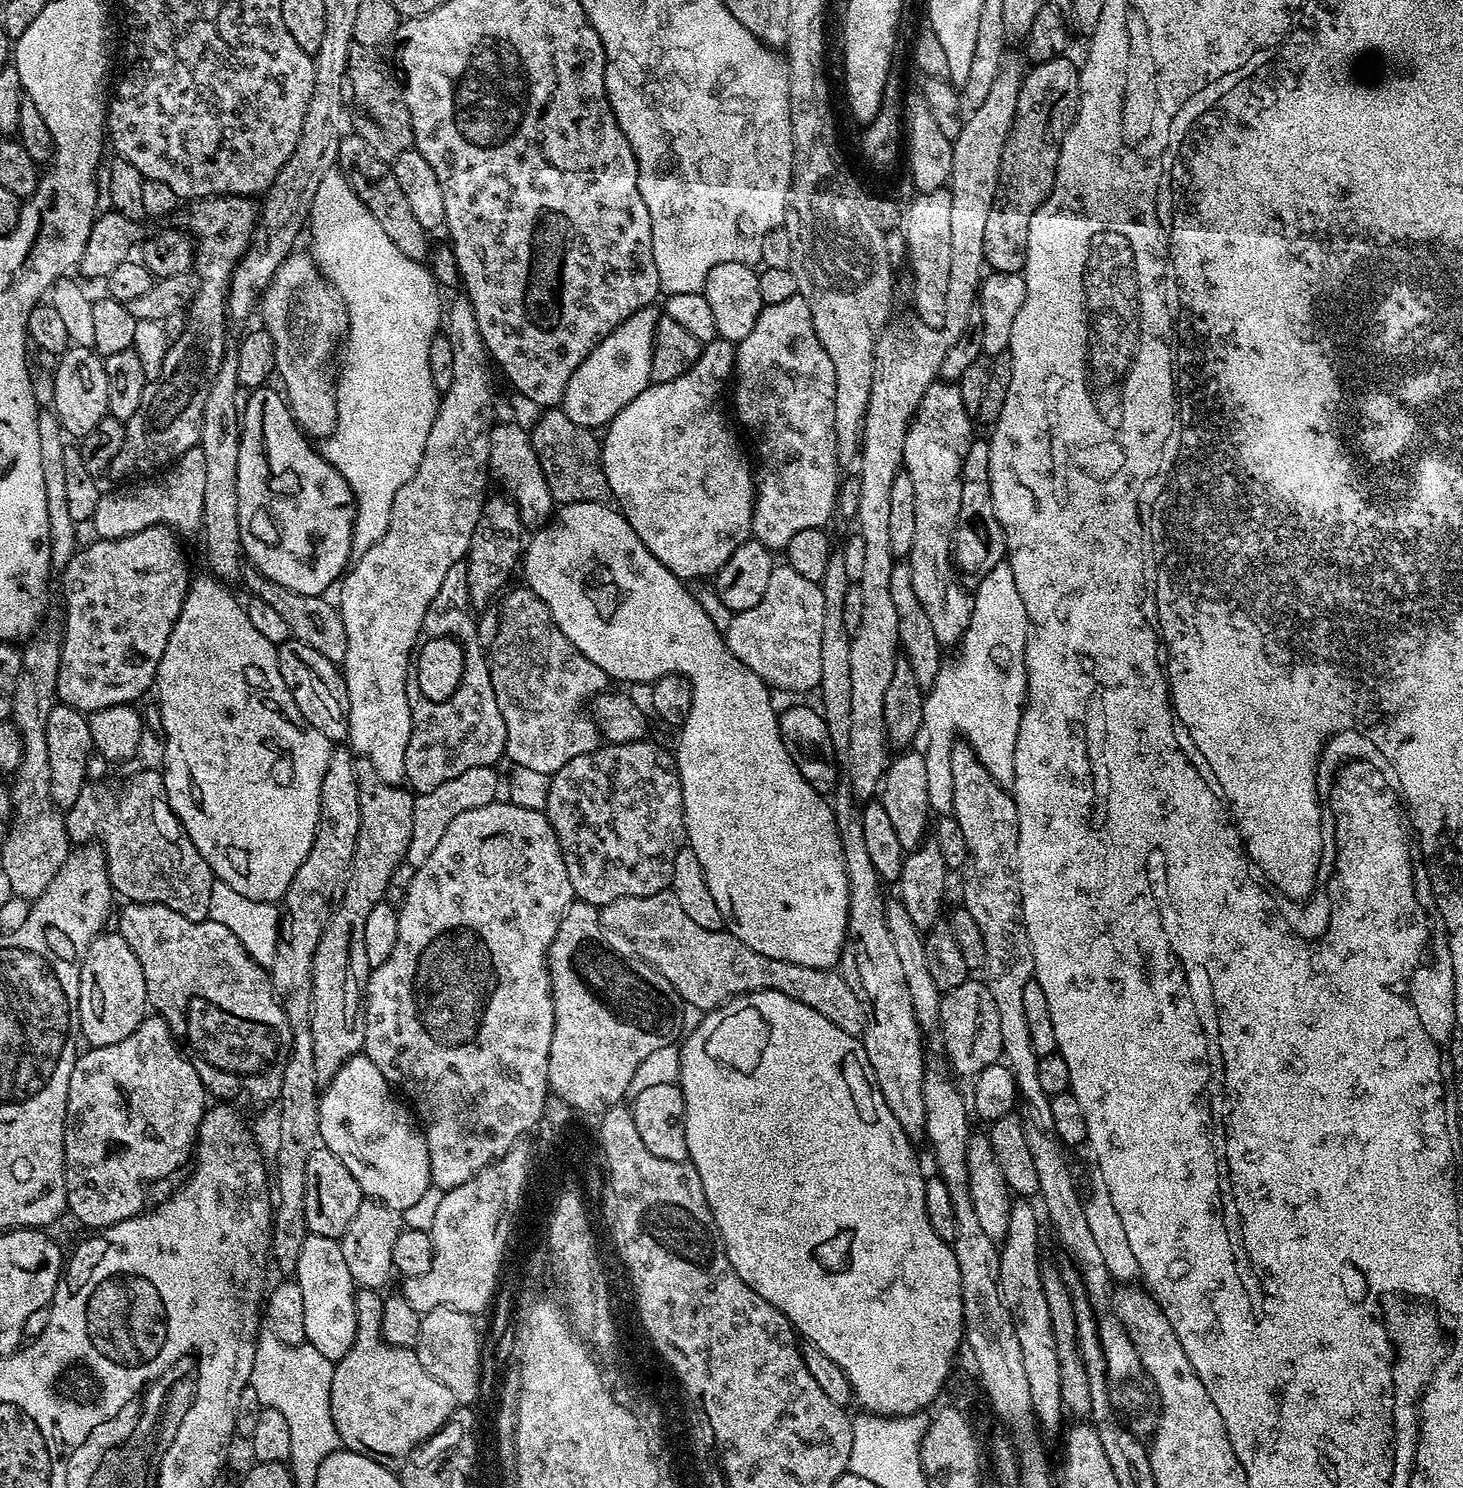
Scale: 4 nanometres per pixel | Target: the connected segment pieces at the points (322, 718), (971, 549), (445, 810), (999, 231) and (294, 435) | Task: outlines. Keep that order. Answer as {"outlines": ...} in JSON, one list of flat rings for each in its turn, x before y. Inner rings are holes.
{"outlines":[[[289,638,278,645,276,657,282,682,286,682,298,710,302,710,302,718,306,718,314,730,322,730,328,740,347,741,348,687,343,671,334,662,330,662,330,658,322,658,314,646,295,638]],[[973,439,962,462,962,502,960,519,954,533,954,564,965,577,979,578,990,574,994,566,1005,563,1004,531,994,514,994,498,990,494,990,446,988,440]],[[474,766,458,774,458,778,450,778,450,782,442,782,442,786,435,790,419,793,414,799,414,826,410,830,410,846,406,863,420,868,430,853,438,846,446,826,458,818,466,810,478,810,478,806,497,803,498,782,502,779,501,773,496,773,493,766]],[[1067,55,1032,64,1018,90,1018,106,1004,143,996,197,986,221,985,262,994,272,1023,273,1030,218,1042,206,1056,181,1056,167,1064,136,1080,105,1080,68]],[[265,386,247,393,248,401,242,404,242,423,240,425,240,445,238,446,238,526,240,527,240,546,247,563,257,568,270,582,278,582,278,586,286,586,286,590,306,594,307,596,323,596,327,588,333,587,343,577,352,556,352,529,356,527,356,501,342,474,330,466,325,457,316,449,312,449,313,441,305,436,297,426,288,401,272,386]]]}

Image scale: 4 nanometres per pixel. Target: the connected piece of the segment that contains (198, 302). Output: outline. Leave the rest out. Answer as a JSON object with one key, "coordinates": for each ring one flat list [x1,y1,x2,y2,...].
{"coordinates":[[213,196,207,200,193,200,187,208,186,232,194,241,195,296,183,317,184,329,177,336,175,333,168,345,159,380,149,380,144,387,142,403,134,410,134,418,124,425,122,450,114,454,114,462,110,462,107,471,109,477,120,480,116,482,127,481,124,480,127,476,136,476,139,472,155,473,186,454,186,450,199,445,202,406,206,406,212,380,226,355,224,320,228,311,228,287,236,264,252,240,258,204,246,196]]}

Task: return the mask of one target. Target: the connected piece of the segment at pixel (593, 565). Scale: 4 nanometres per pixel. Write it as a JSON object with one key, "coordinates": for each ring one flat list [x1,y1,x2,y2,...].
{"coordinates":[[578,502,577,504,565,504,544,525,542,534,527,541,522,553,522,572,524,568,523,583,526,587,538,594,542,602,550,610,558,630,574,642,574,646,594,666,598,666,611,678,616,680,628,680,629,685,649,684,663,676,686,676,692,684,692,705,690,706,690,718,679,729,680,741,674,747,676,769,680,771,682,782,682,802,684,803,684,834,687,847,698,854,698,862,702,862,702,870,706,874,706,886,710,886,710,894,714,894,714,902,718,902,718,910,722,914,727,931,737,936,750,950,758,950,758,954,766,954,766,958,778,958,782,962,798,962,798,966,810,966,811,968,835,969,840,962,840,953,844,942,848,937,848,907,850,906,850,894,848,893,846,862,843,858,842,842,839,838,839,828,835,824,835,814,832,805,798,770,790,750,780,733,780,717,778,708,772,705,773,693,750,666,738,662,734,654,728,652,727,639,715,628,714,622,706,614,693,589,680,577,676,576,634,534,630,522,615,507,607,508,607,503,601,502]]}

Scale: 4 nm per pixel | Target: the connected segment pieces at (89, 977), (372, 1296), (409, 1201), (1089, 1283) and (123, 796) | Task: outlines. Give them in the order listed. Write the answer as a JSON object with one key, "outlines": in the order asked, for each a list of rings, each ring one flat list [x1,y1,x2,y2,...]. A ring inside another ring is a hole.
{"outlines":[[[108,930,94,938,80,963,80,989,78,990,78,1025,79,1035,85,1045,97,1048,98,1046,114,1046,114,1042,122,1042,129,1034,134,1034,138,1026,144,1021,149,1011,148,995,146,994,146,978,142,978,142,962,130,950,126,938,122,938,119,931]],[[357,1287,354,1298,354,1310,356,1311,356,1337,354,1346,346,1350,341,1360,335,1361,334,1378,330,1382,330,1414,333,1416,334,1426,340,1435,341,1445,347,1451,357,1452,382,1466,396,1470,406,1462,406,1458,420,1447,421,1444,437,1432,443,1424,453,1419,454,1410,458,1405,454,1394,438,1382,418,1362,418,1354,415,1348,399,1348,388,1344,382,1338,382,1306,384,1296,375,1288]],[[351,1056,323,1089,320,1098,320,1142,342,1161,342,1166,346,1166,350,1174,354,1174,354,1182,358,1182,365,1197,380,1200,392,1212,402,1214,406,1206,411,1206,432,1184,432,1179,430,1154,421,1125,414,1119,413,1113,399,1102,382,1070,378,1070,368,1056]],[[1036,1122,1029,1123,1026,1127,1026,1146,1030,1146,1030,1154,1034,1158,1034,1167,1038,1169,1038,1186,1040,1187,1039,1199,1044,1199,1044,1208,1048,1211,1048,1220,1056,1230,1061,1244,1072,1255,1076,1262,1078,1275,1088,1293,1089,1300,1099,1302,1107,1301,1114,1288,1114,1281,1106,1270,1106,1262,1102,1262,1102,1254,1098,1251,1098,1245,1094,1243,1094,1237,1090,1234,1090,1226,1086,1222,1084,1213,1084,1200,1076,1193,1076,1186,1072,1182,1072,1172,1064,1161,1066,1155,1055,1135,1043,1132,1041,1125]],[[159,771,136,772,125,784,85,782,78,798,64,812,64,828,73,845,95,842,103,847,106,870,117,897,134,904,161,904,190,922,202,922,210,914,210,890,214,877,206,858,198,854,198,846,190,842,180,819,166,800,164,778]]]}

